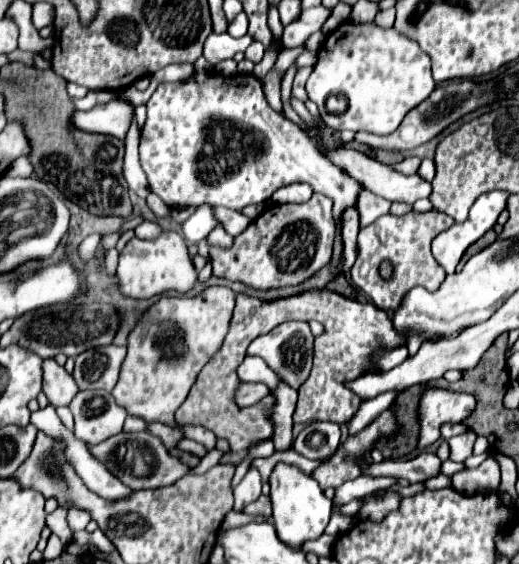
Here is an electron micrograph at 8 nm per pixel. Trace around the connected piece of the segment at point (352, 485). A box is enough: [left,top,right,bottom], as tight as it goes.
[333,476,395,510]

